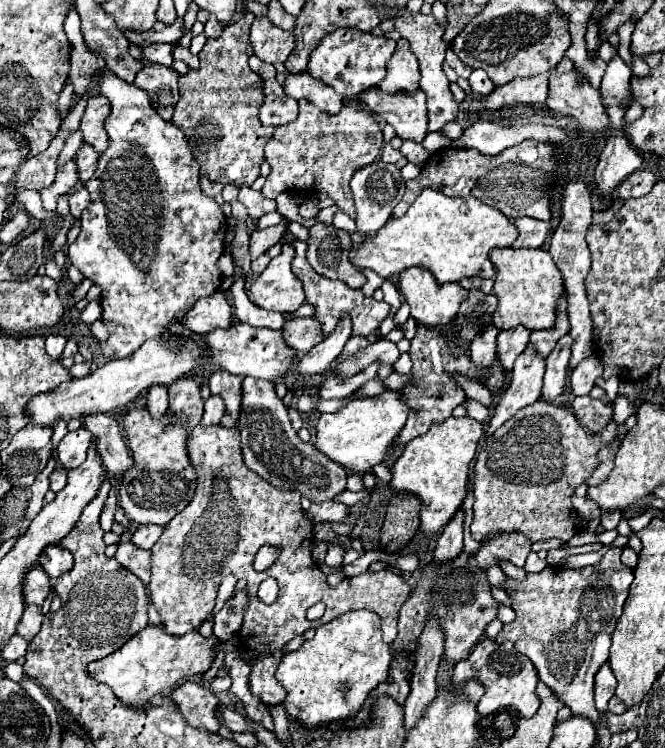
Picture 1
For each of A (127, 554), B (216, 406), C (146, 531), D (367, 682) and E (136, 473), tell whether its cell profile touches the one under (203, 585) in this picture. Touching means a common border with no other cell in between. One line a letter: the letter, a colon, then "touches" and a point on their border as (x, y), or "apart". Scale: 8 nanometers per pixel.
A: touches (150, 567)
B: touches (202, 416)
C: touches (158, 538)
D: touches (362, 609)
E: touches (190, 461)

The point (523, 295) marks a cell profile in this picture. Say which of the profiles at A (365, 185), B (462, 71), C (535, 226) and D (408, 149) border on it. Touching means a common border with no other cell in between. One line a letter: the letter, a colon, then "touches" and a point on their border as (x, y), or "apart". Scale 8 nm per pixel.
A: apart
B: apart
C: touches (525, 248)
D: apart

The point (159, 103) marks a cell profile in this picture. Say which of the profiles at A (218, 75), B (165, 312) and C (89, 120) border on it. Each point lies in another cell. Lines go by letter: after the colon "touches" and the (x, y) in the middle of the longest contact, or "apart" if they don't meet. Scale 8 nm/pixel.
A: touches (178, 98)
B: touches (150, 102)
C: apart

